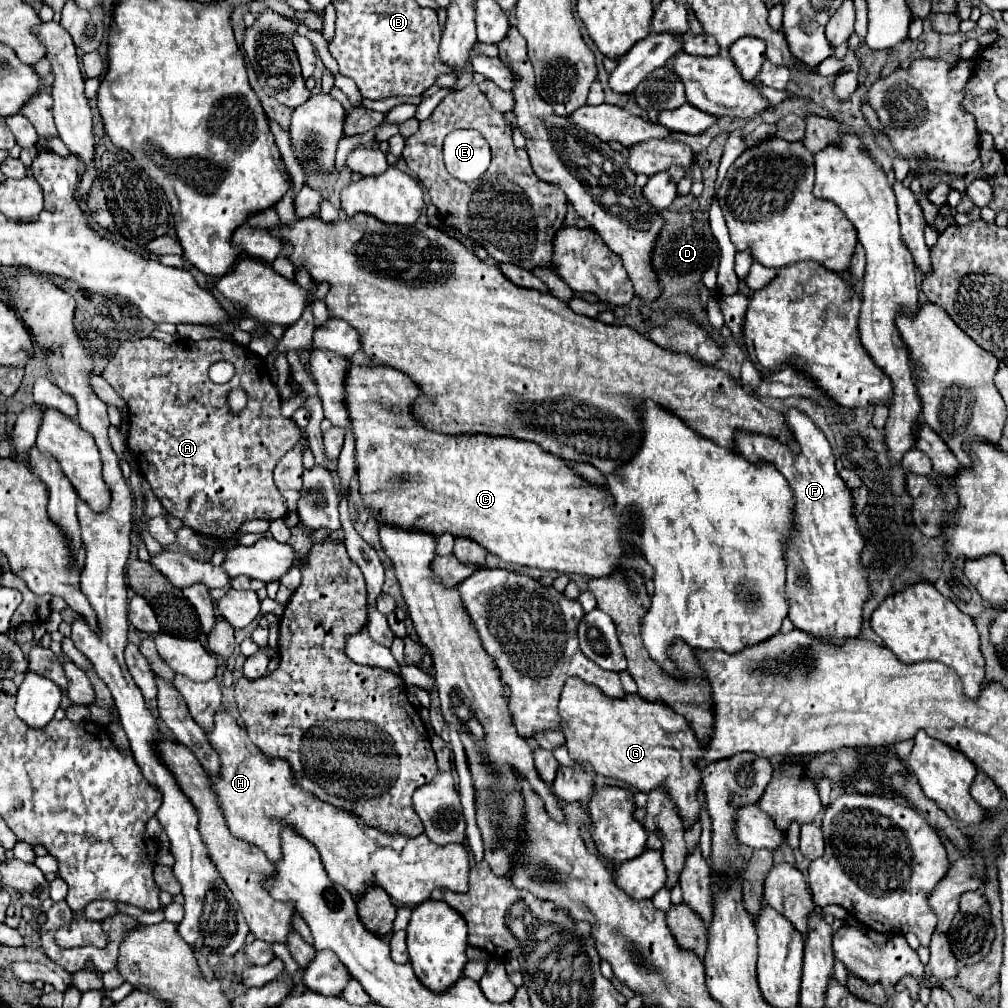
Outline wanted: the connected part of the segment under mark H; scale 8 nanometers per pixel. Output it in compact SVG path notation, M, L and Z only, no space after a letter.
M228 712L214 714L214 726L206 736L220 756L220 772L210 774L210 784L230 832L262 848L270 862L274 862L280 852L278 818L282 818L286 824L294 824L294 828L318 848L330 880L344 886L352 896L362 896L362 890L366 890L368 884L380 884L394 900L418 906L428 900L436 888L454 892L468 890L470 860L468 850L462 844L438 846L430 842L426 834L420 834L414 840L386 836L362 824L352 812L344 812L310 796L310 792L296 784L290 764L264 756Z

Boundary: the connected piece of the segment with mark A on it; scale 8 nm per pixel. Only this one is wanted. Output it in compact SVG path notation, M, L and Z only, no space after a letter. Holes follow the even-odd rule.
M140 338L140 340L124 340L116 354L110 358L108 366L104 368L102 376L106 378L106 382L126 400L128 404L128 422L130 422L130 434L126 438L128 442L128 448L130 448L130 454L138 466L138 472L142 474L142 478L146 478L146 482L150 484L154 496L162 502L162 506L166 508L166 512L170 512L172 516L180 518L182 524L190 530L194 530L196 534L206 534L206 536L212 536L212 538L226 538L228 534L236 532L244 522L250 522L250 520L276 520L276 518L284 518L286 516L286 506L284 506L284 500L282 496L278 494L276 486L274 486L274 480L272 480L272 470L276 466L276 462L290 450L294 448L294 444L300 440L300 436L306 436L302 430L296 428L296 424L288 418L282 418L280 414L280 394L276 390L276 386L270 382L270 372L268 372L268 366L264 362L264 358L258 358L254 356L254 352L250 352L248 348L242 348L238 346L236 342L226 342L226 340L218 340L218 338L210 338L210 340L186 340L186 338L180 338L178 342L174 344L164 344L162 340L154 340L154 338ZM218 360L226 360L226 362L232 362L234 368L236 368L236 374L230 382L226 384L214 384L210 378L208 378L208 368L218 362ZM234 386L240 386L248 392L248 404L246 408L240 412L240 414L230 414L228 410L228 404L226 404L226 396L228 392L234 388Z

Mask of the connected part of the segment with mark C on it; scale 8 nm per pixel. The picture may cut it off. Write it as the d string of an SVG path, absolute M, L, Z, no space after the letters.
M348 366L344 376L344 406L350 418L350 426L354 432L356 448L354 448L354 460L356 460L356 476L360 486L360 498L364 500L366 508L370 510L372 518L378 524L388 524L396 528L426 532L434 538L450 532L454 538L468 538L472 542L478 542L482 548L486 548L490 554L498 556L504 562L516 564L516 566L528 566L528 568L540 568L540 570L556 570L566 574L582 574L590 578L608 576L622 560L624 560L624 548L620 544L622 540L622 522L616 518L616 512L612 508L612 494L608 490L590 488L590 484L582 482L580 476L570 472L570 466L566 470L566 462L558 456L550 456L548 452L542 452L538 444L526 442L526 440L514 440L508 436L488 436L488 434L460 434L460 436L446 436L438 432L430 432L424 426L416 422L412 412L414 398L418 396L418 386L402 372L390 368L390 366Z

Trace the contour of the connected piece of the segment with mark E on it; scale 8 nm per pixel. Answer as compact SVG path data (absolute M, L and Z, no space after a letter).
M452 130L444 140L444 164L450 176L474 182L490 166L490 146L478 130Z

